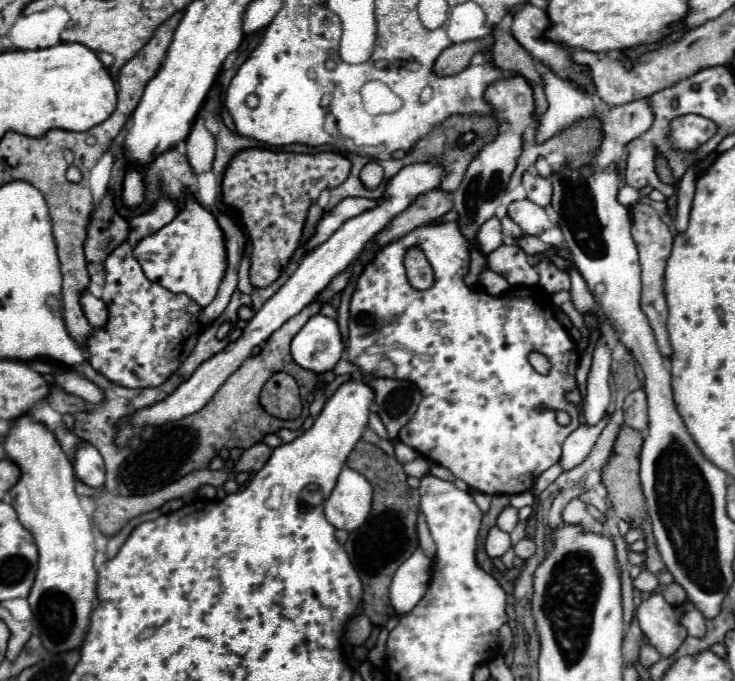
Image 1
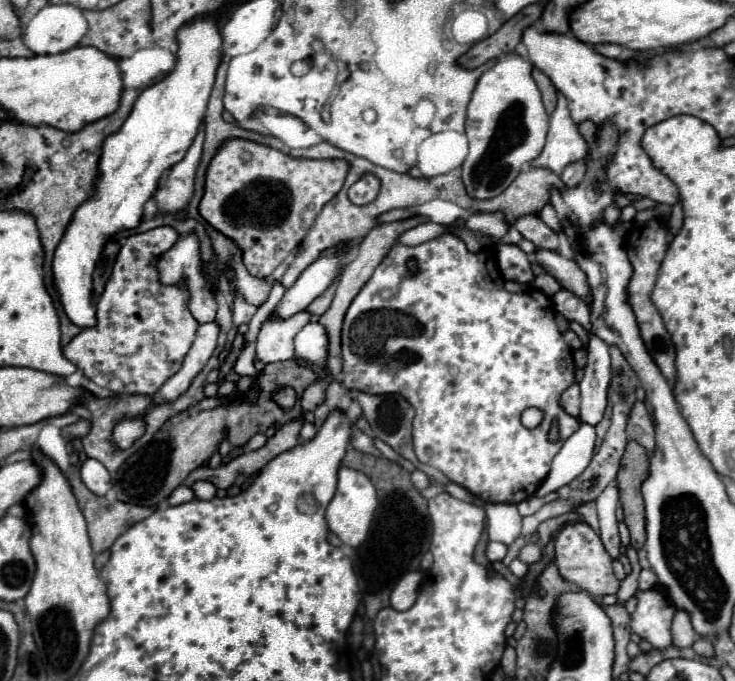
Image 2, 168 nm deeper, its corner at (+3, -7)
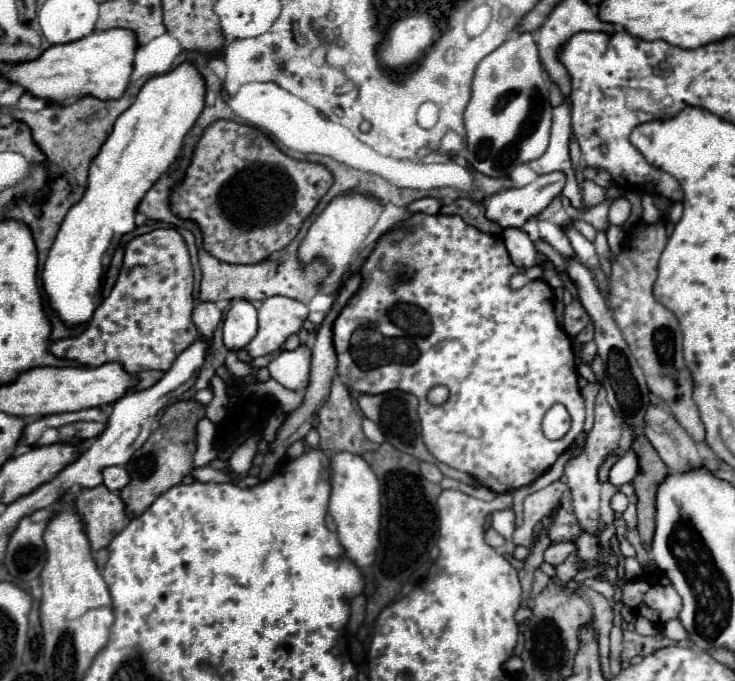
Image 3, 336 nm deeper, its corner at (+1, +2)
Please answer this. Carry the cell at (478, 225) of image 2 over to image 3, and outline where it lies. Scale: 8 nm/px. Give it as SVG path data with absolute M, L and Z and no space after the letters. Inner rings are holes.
M551 172L539 176L535 182L523 188L509 188L487 196L485 208L487 218L497 222L501 228L521 228L529 218L545 210L555 196L561 194L565 176L561 172Z

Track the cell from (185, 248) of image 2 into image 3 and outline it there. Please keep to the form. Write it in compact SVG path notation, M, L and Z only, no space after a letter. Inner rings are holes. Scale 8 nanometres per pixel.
M197 304L193 310L193 322L199 330L199 336L205 342L211 342L213 332L221 322L221 318L223 318L223 312L215 304Z

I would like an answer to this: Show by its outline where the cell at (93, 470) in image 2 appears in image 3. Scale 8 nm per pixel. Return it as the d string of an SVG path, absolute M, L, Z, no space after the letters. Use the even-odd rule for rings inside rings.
M109 466L103 470L103 478L105 478L105 486L111 490L111 492L119 492L121 488L125 488L131 478L127 474L127 470L123 466Z

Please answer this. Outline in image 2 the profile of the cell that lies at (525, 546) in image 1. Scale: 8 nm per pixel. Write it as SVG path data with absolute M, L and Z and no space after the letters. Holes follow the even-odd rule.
M535 543L525 545L525 547L521 549L521 553L519 553L519 559L521 559L523 563L527 563L527 565L539 561L539 557L541 557L541 549L539 549L539 545L535 545Z

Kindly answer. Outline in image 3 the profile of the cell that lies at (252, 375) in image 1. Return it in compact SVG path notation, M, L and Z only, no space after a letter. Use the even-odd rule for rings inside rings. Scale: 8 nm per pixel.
M193 400L189 402L177 402L165 410L165 414L159 420L157 430L149 436L149 440L133 454L133 458L127 464L127 470L131 474L131 484L123 488L123 502L125 502L125 514L129 518L141 516L157 496L167 492L167 488L181 484L181 480L191 474L193 470L193 452L195 452L195 426L205 416L205 408Z

